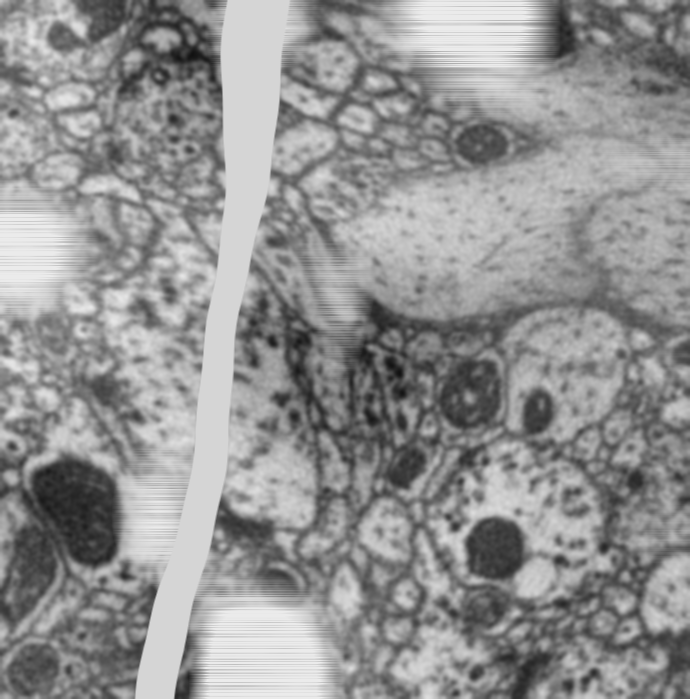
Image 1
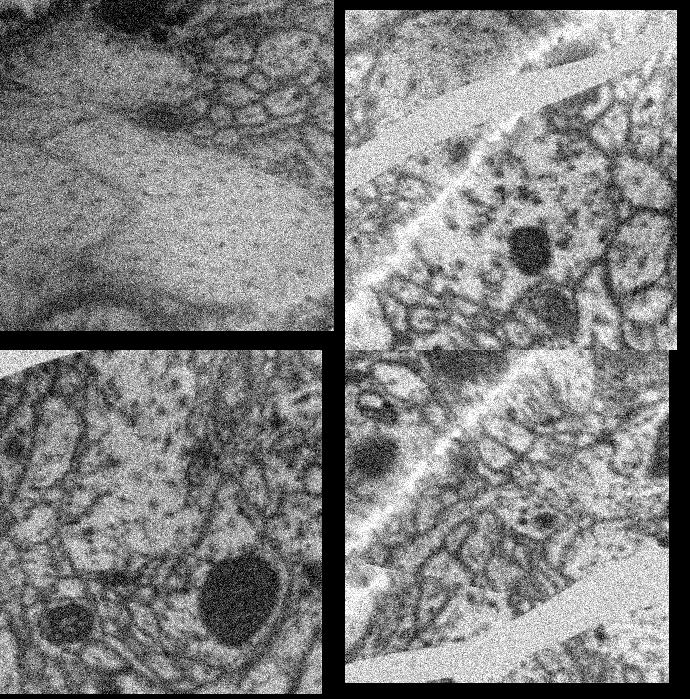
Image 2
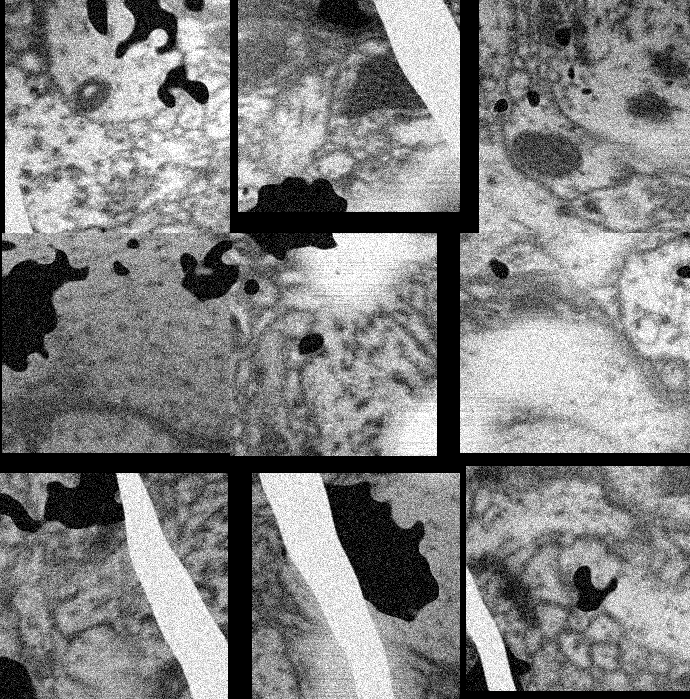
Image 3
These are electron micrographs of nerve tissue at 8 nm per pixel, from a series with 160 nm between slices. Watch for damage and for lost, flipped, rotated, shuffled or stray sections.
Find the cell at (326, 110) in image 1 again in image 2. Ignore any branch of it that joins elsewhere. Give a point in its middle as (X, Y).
(292, 99)

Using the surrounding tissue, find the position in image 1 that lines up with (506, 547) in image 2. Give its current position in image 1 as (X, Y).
(76, 213)

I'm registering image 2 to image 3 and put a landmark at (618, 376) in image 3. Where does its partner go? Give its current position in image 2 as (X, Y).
(56, 58)

